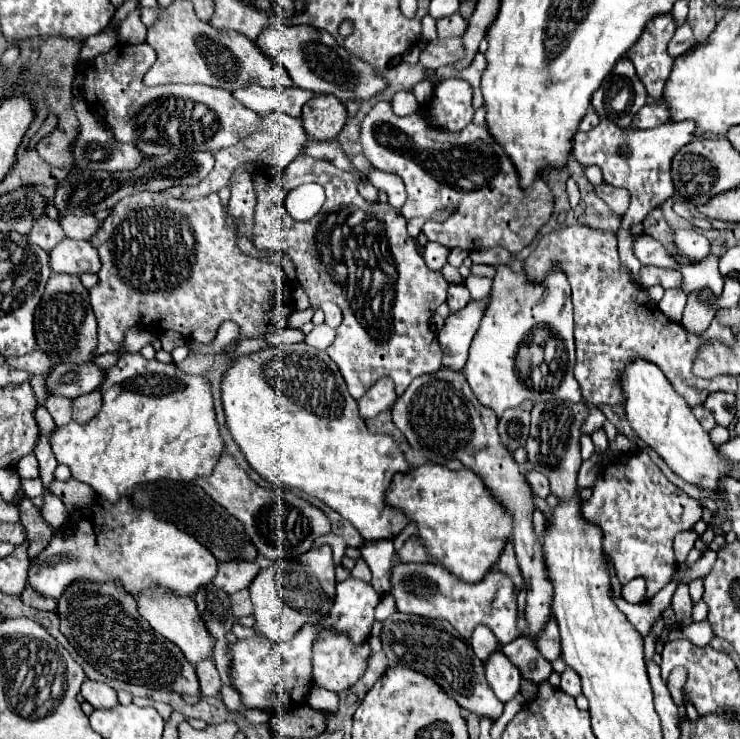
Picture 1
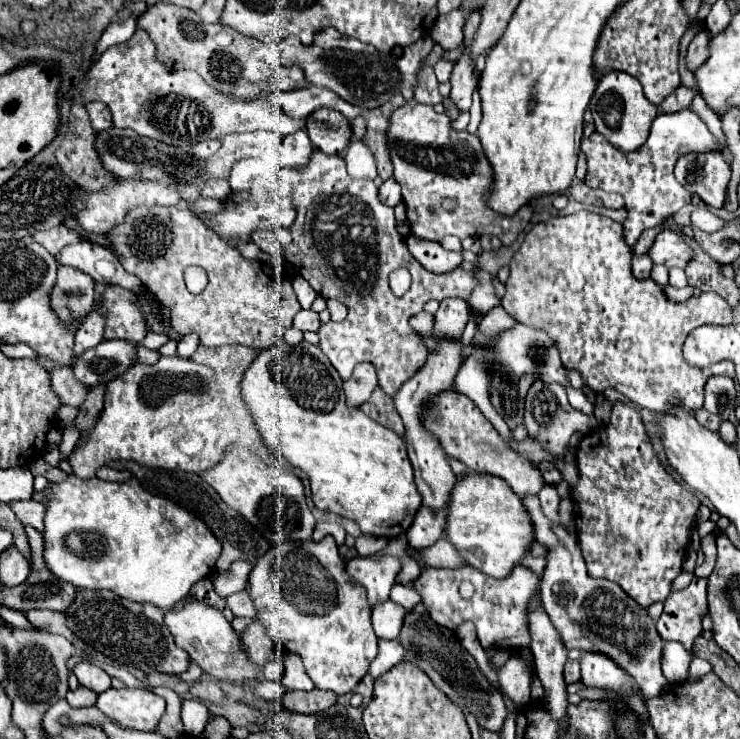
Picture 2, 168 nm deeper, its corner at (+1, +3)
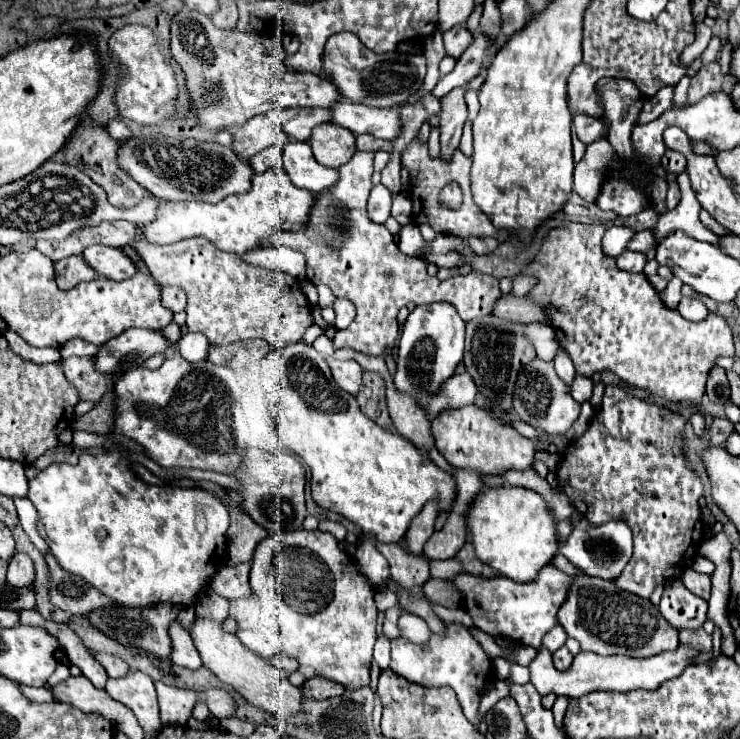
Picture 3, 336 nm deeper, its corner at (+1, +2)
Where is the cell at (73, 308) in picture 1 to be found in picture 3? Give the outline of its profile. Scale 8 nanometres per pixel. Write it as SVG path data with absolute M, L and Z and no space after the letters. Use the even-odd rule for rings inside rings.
M82 256L64 258L54 264L54 270L56 270L56 282L62 290L68 290L82 280L94 280L98 276L92 266L86 266Z

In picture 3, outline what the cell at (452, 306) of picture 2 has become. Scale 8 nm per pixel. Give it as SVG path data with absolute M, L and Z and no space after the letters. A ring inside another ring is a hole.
M430 304L416 306L408 320L404 322L398 356L396 356L396 372L392 376L394 388L400 394L410 394L414 400L422 400L434 394L442 382L446 382L462 360L464 352L464 320L458 316L454 306L450 304Z

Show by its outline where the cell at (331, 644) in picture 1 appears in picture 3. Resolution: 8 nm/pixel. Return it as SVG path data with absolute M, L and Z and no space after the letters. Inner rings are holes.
M294 530L288 534L274 534L264 538L254 552L250 570L252 592L270 602L278 616L278 636L282 648L296 656L300 664L312 666L320 676L342 684L348 690L358 690L370 684L370 660L372 646L376 642L376 618L374 586L358 572L352 558L340 550L338 540L330 532Z

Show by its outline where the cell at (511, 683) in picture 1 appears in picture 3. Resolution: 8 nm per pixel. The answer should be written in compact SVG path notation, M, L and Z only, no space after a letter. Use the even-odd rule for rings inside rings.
M680 644L676 650L672 652L662 652L656 656L650 656L646 660L642 658L630 658L630 656L598 656L592 652L580 652L570 670L566 672L558 672L552 664L552 654L544 650L544 646L538 650L538 656L530 662L530 682L536 686L536 690L544 696L544 694L558 694L558 696L570 696L570 698L578 698L584 696L588 692L594 690L618 690L618 692L628 692L628 690L654 690L658 688L662 682L676 678L678 674L684 672L686 666L692 664L692 660L700 656L700 650L692 648L692 646L684 646Z

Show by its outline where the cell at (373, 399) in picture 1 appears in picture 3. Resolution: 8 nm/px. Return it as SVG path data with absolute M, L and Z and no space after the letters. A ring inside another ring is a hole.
M354 360L332 362L330 368L332 368L332 378L334 378L334 382L336 382L342 390L346 390L346 392L350 392L350 394L356 394L356 392L358 392L360 384L362 384L362 368L360 368L358 362L354 362Z

